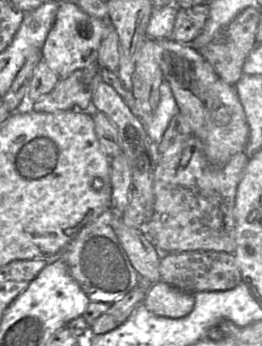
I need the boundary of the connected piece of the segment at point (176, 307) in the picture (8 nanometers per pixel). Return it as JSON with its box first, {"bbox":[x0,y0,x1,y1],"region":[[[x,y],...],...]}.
{"bbox":[142,281,194,318],"region":[[[159,281],[150,285],[142,303],[157,316],[183,318],[194,307],[194,293],[180,290]]]}

